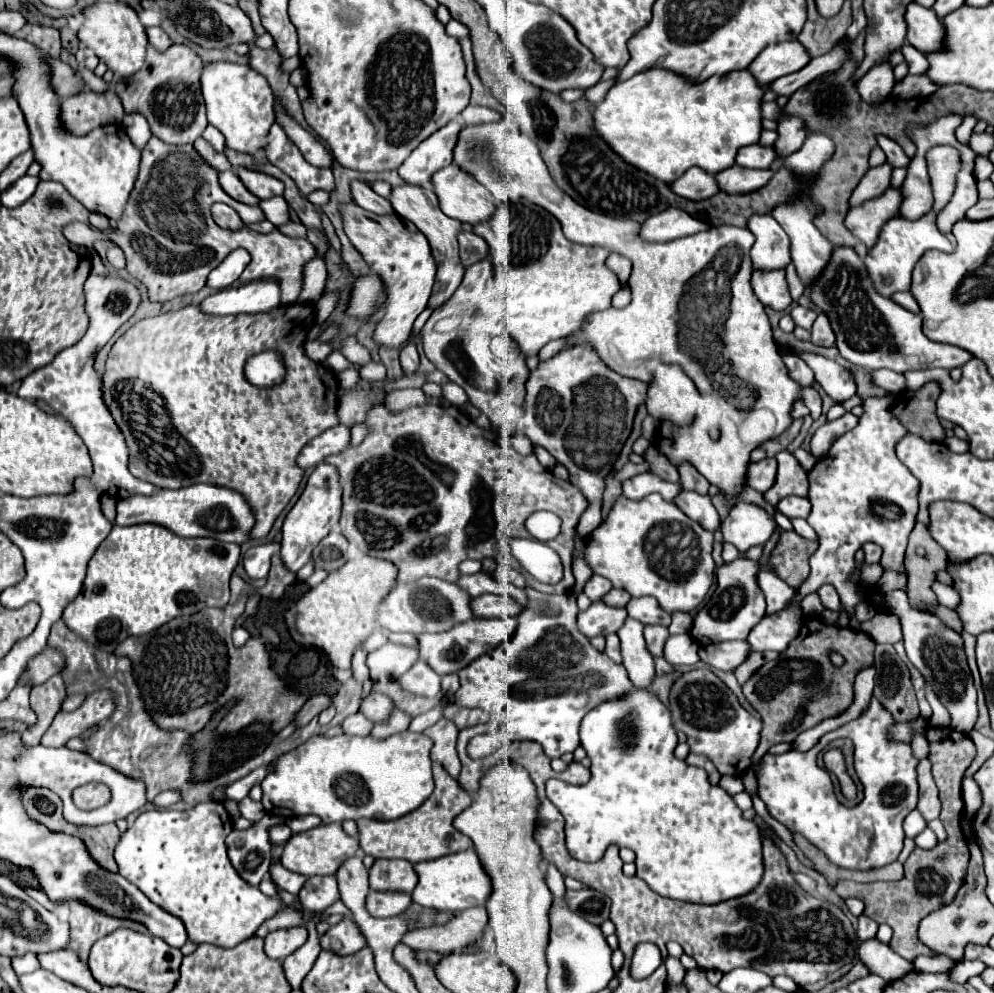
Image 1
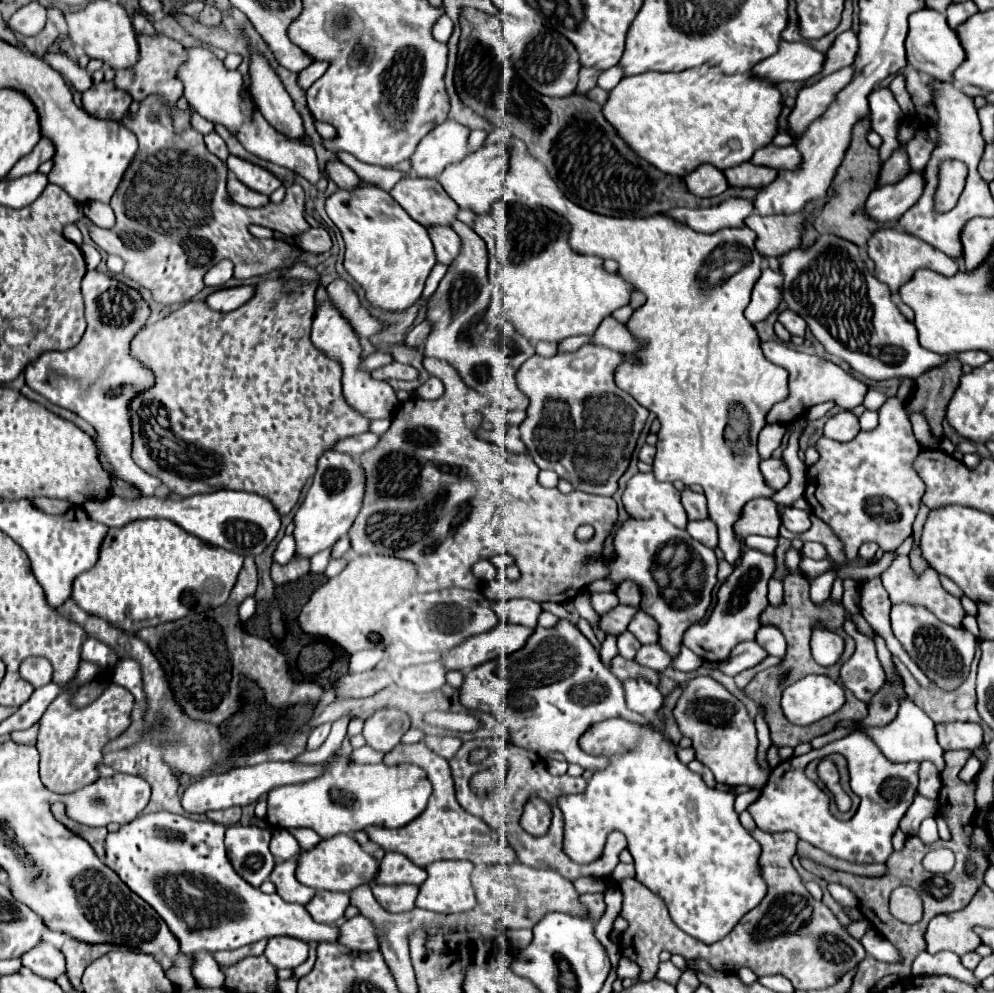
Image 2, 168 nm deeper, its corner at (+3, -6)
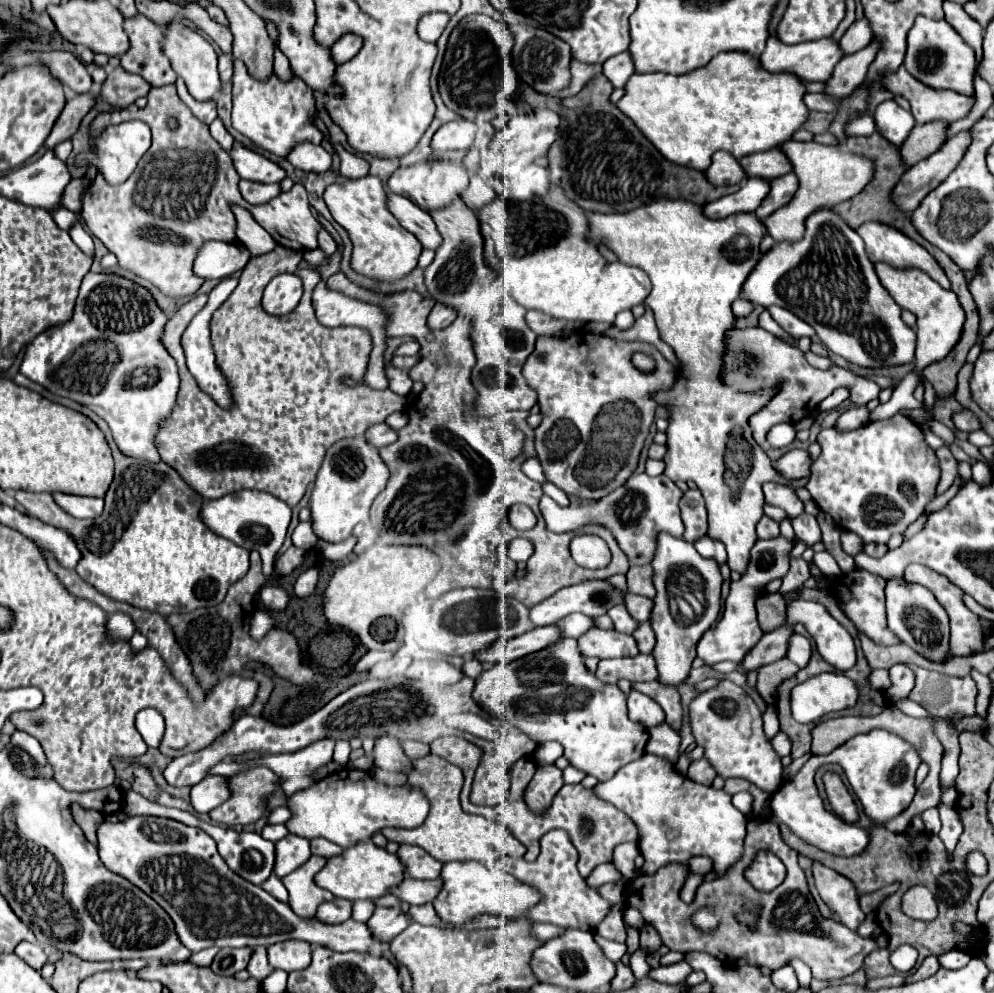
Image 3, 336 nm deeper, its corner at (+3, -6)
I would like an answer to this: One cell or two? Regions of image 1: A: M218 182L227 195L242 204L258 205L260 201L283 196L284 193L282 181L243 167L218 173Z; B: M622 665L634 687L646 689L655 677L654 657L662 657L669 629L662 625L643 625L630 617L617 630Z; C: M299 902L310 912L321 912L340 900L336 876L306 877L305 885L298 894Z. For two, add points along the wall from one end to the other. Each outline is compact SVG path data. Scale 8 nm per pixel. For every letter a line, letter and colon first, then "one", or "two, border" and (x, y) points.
A: two, border (235, 171), (234, 173), (242, 183), (260, 200)
B: two, border (644, 625), (643, 639), (646, 648), (654, 656)
C: one

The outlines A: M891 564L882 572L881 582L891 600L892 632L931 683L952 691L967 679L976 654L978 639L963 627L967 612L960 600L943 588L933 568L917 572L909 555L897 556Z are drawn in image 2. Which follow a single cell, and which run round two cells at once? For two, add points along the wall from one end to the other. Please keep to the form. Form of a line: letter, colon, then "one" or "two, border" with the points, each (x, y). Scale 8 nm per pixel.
A: two, border (891, 603), (898, 601), (921, 603), (927, 606), (942, 621), (954, 627), (962, 627)

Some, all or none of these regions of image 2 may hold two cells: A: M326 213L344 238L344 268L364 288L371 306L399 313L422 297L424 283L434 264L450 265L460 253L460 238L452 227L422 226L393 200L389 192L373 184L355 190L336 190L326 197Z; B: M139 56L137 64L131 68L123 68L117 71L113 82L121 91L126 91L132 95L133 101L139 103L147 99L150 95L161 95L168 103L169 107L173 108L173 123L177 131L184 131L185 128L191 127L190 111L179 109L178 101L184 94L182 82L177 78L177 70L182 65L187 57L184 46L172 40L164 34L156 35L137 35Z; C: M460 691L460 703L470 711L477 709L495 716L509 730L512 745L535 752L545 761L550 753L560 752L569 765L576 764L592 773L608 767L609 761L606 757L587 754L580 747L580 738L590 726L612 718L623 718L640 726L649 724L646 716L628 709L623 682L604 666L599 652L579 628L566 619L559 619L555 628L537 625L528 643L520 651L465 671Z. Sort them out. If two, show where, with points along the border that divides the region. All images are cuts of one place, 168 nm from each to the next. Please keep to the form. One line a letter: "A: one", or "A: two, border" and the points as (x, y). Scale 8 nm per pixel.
A: two, border (427, 227), (426, 231), (437, 261)
B: one
C: one

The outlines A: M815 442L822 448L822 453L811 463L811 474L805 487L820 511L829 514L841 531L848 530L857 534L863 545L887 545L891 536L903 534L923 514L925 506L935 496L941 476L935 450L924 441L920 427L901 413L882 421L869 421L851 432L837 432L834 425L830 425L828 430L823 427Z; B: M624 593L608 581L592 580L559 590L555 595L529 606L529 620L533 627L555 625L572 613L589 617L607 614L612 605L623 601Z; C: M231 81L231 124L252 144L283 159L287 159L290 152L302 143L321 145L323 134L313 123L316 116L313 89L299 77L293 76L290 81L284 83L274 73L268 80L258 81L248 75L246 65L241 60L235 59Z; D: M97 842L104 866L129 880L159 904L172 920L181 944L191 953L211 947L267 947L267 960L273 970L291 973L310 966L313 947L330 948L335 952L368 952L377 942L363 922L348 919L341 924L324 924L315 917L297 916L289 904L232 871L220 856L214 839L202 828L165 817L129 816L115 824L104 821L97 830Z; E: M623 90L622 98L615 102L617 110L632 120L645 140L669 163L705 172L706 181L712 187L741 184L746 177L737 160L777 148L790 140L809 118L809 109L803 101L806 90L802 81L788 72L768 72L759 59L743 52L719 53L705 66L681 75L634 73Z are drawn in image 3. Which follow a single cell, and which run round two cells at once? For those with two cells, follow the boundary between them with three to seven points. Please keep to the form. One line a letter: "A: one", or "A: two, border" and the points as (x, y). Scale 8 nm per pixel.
A: one
B: one
C: one
D: two, border (267, 947), (272, 943), (292, 938), (301, 939), (312, 947)
E: two, border (736, 160), (727, 151), (719, 150), (710, 158), (705, 171)

